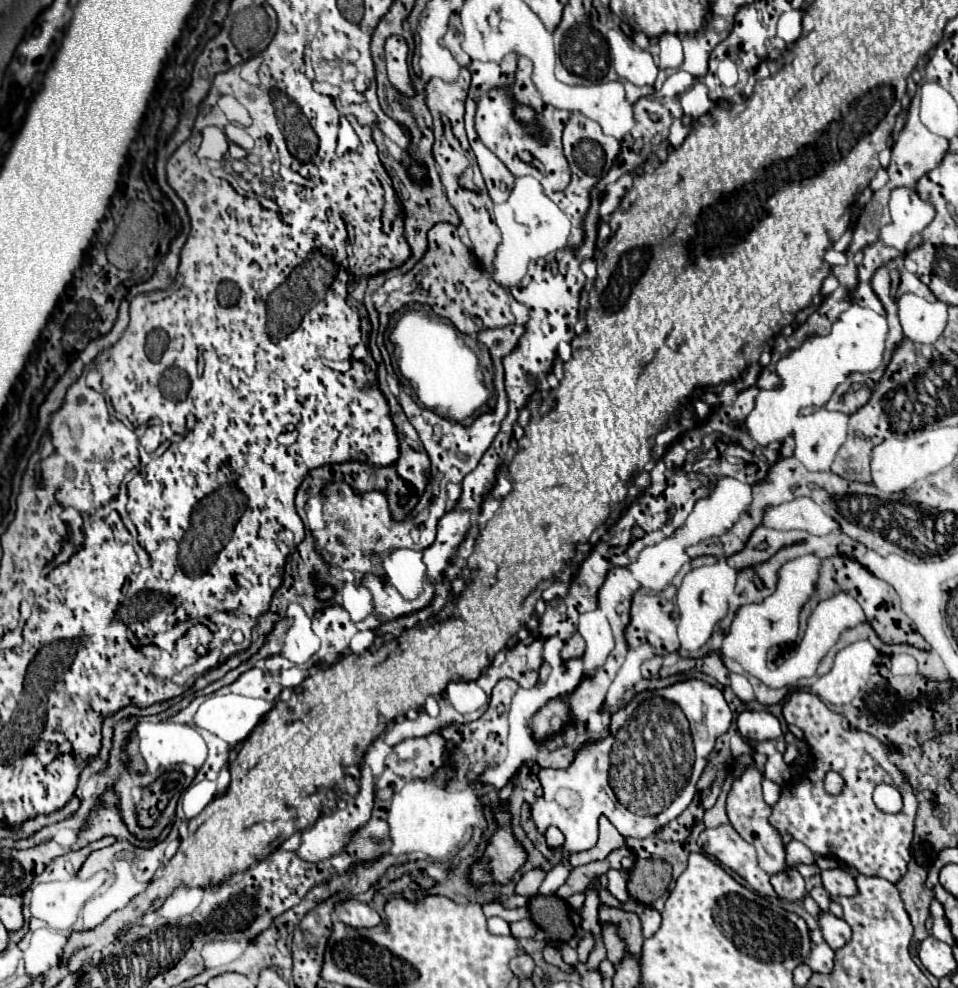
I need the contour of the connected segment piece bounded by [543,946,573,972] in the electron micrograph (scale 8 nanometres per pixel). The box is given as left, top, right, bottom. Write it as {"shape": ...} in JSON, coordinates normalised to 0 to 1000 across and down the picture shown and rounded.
{"shape":[[[569,957],[567,968],[569,968],[569,972],[571,972],[573,976],[579,976],[579,978],[584,978],[584,980],[592,982],[592,984],[596,984],[596,982],[598,982],[594,976],[590,976],[590,974],[586,972],[586,966],[584,966],[584,964],[581,964],[577,957]]]}

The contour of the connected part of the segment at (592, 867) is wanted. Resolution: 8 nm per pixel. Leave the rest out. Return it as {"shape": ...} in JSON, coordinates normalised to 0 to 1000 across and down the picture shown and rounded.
{"shape":[[[650,856],[645,860],[645,876],[641,877],[634,871],[621,871],[617,872],[617,874],[611,874],[611,877],[604,877],[604,879],[598,879],[596,883],[594,883],[594,889],[590,891],[590,895],[581,901],[581,907],[584,909],[594,909],[596,905],[602,905],[602,903],[613,903],[613,899],[625,889],[628,885],[633,885],[634,881],[638,879],[648,880],[648,869],[652,866],[657,866],[657,868],[661,868],[664,870],[664,865],[659,860],[659,858],[653,858],[654,856]]]}

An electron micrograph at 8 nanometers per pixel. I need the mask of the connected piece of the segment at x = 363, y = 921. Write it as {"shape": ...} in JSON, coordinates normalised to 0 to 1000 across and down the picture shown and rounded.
{"shape":[[[360,911],[352,917],[350,929],[366,939],[391,939],[398,935],[396,925],[373,911]]]}

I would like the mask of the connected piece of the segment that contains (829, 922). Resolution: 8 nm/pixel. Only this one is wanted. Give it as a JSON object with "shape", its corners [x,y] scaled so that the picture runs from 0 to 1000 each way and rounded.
{"shape":[[[857,925],[855,935],[857,935],[857,943],[859,943],[861,953],[870,962],[880,960],[888,951],[888,941],[886,941],[886,935],[882,931],[872,929],[870,925]]]}

